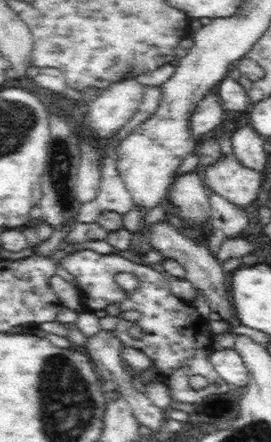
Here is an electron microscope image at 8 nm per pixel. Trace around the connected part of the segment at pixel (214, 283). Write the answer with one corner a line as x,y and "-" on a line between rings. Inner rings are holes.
159,222
155,224
152,229
151,245
153,248
162,251
167,258
171,257
183,264
187,269
186,280
189,280
194,288
199,287
199,289
205,291
212,312
221,314
223,320
226,320
229,324
236,323
232,302
228,295
229,273
223,270
219,265
219,260
209,252
209,248
198,245
197,242
194,243
191,240
187,240
184,235
175,231
175,229
167,223

